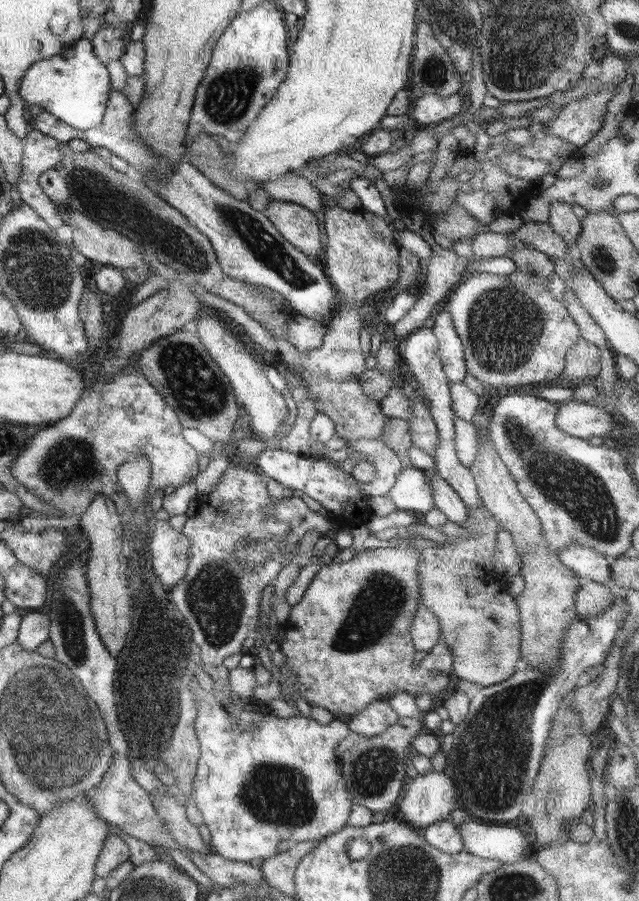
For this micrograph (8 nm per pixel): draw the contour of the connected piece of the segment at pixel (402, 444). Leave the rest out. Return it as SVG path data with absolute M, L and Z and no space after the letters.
M401 418L385 419L381 438L389 448L396 452L402 469L413 468L412 462L408 458L408 452L406 452L413 445L408 421Z

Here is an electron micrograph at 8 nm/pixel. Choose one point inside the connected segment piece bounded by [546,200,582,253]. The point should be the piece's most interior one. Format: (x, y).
(562, 218)

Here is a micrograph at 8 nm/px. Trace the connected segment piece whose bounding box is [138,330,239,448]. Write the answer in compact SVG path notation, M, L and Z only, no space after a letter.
M177 330L174 336L164 336L164 338L156 340L152 343L152 346L148 346L146 350L142 350L140 356L138 355L138 366L140 366L143 375L150 381L150 384L162 394L164 401L174 408L180 423L182 423L182 428L196 428L214 443L220 442L222 448L225 448L227 443L230 444L230 442L231 445L237 444L233 435L234 429L239 427L239 404L236 400L236 394L234 394L228 377L210 356L202 341L196 338L194 334Z

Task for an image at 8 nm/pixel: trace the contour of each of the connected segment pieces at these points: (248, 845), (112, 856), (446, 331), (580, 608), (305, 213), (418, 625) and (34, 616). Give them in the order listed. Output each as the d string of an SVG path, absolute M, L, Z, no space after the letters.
M239 666L230 669L228 672L228 685L230 690L220 690L220 686L215 684L216 694L212 694L200 686L200 682L193 680L193 685L189 688L196 693L196 710L198 710L198 716L194 720L194 729L196 729L196 737L198 737L201 746L201 755L198 759L197 774L193 779L194 792L192 792L191 800L198 807L198 810L204 815L204 824L208 827L211 834L211 843L216 852L226 859L230 859L238 862L247 862L254 860L254 858L267 859L278 852L278 843L282 840L288 840L289 842L302 842L310 840L322 840L329 834L338 832L343 829L348 822L348 816L352 808L352 798L349 794L349 790L346 786L344 778L341 776L338 768L338 762L336 762L336 752L334 747L340 743L340 740L344 739L350 728L340 719L333 719L328 724L319 724L315 719L311 717L304 717L301 715L292 716L289 718L278 718L272 715L269 708L266 706L260 706L258 710L254 710L254 699L252 698L252 689L256 687L256 677L254 677L254 668L240 668Z
M114 829L109 833L104 844L102 844L102 850L98 854L98 860L96 860L96 878L106 879L110 872L115 868L118 868L122 862L126 862L130 858L130 847L126 841L122 842L122 839L114 834Z
M447 304L434 314L432 330L439 342L438 354L449 382L462 382L467 373L464 347L454 328Z
M580 578L580 587L576 589L576 610L580 617L594 617L602 613L608 605L612 605L619 598L617 591L609 584L598 584L590 579Z
M270 200L263 213L276 230L300 252L319 261L324 254L324 230L316 213L291 202Z
M418 608L415 619L411 621L409 634L417 651L428 652L438 645L440 637L440 626L436 614L428 612L426 608Z
M24 611L21 614L21 619L16 642L28 651L36 651L42 642L49 640L48 615L45 611Z

